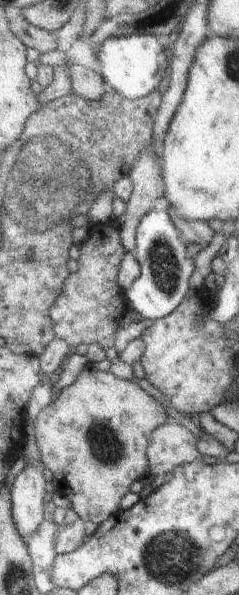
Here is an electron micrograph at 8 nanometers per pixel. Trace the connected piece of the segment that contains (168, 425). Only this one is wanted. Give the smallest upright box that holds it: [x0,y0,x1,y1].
[147,421,206,478]

